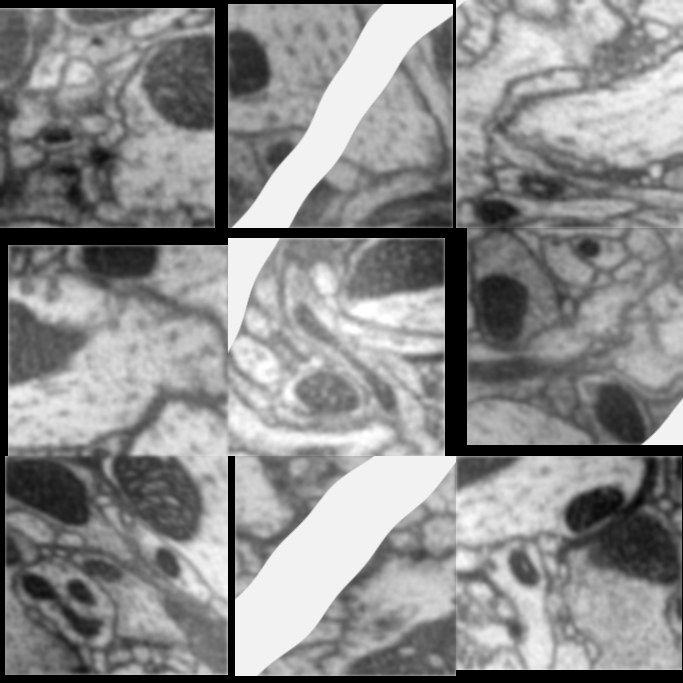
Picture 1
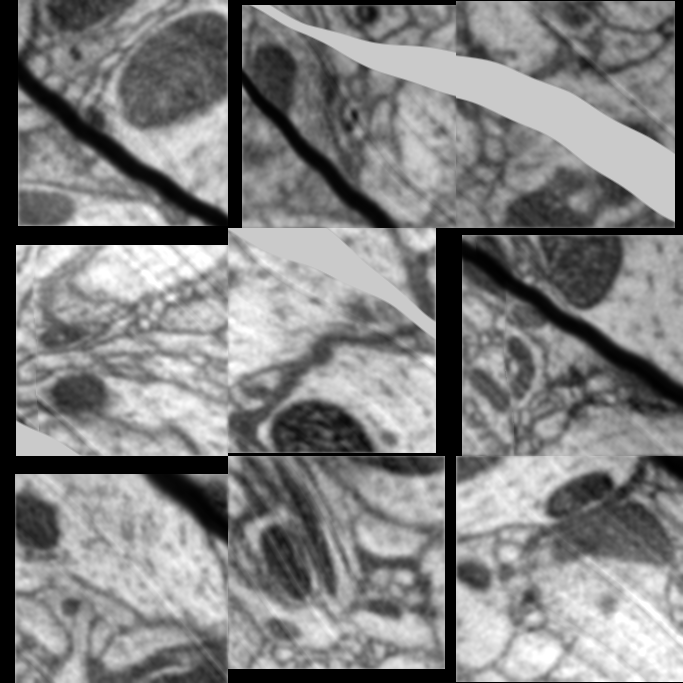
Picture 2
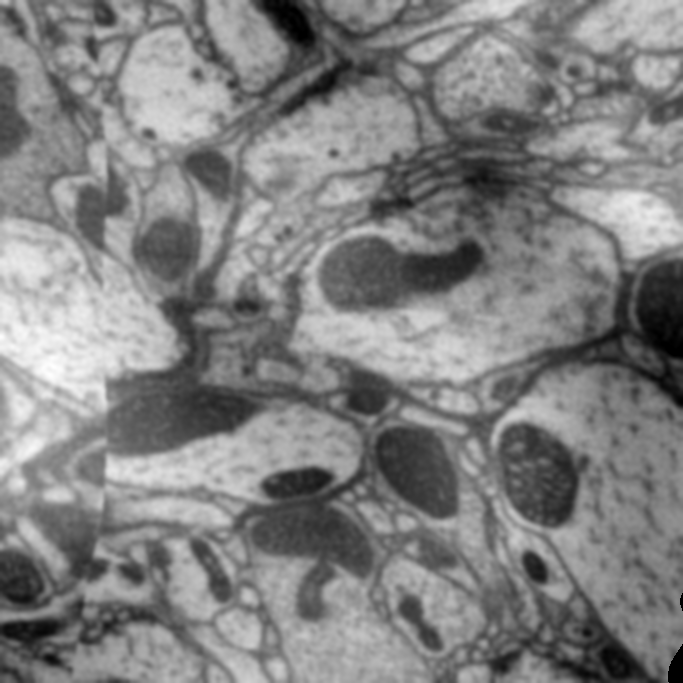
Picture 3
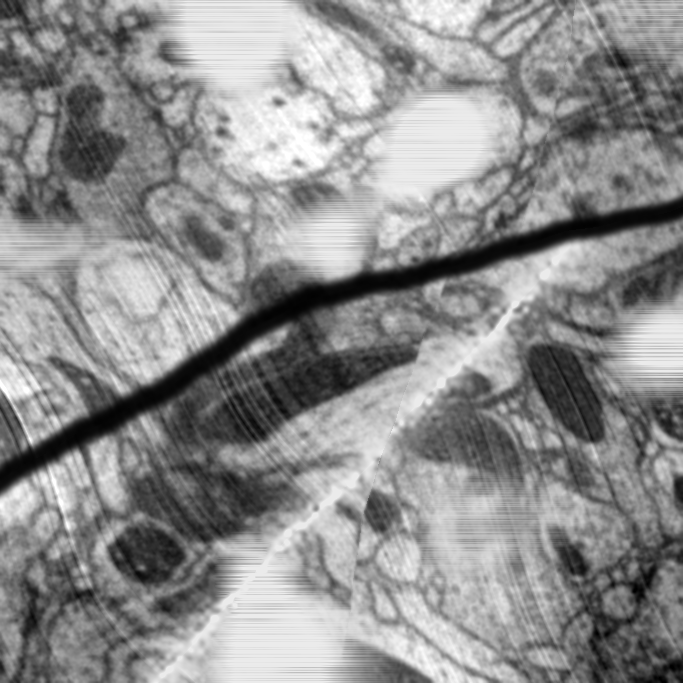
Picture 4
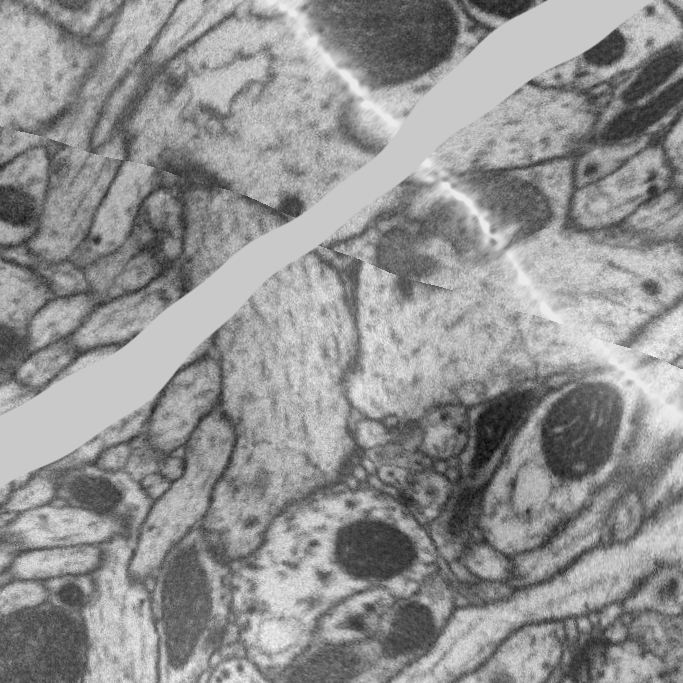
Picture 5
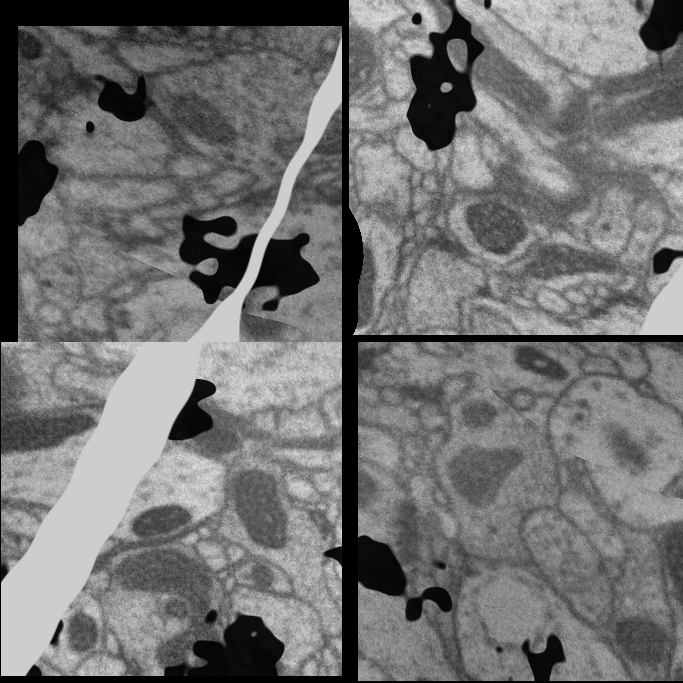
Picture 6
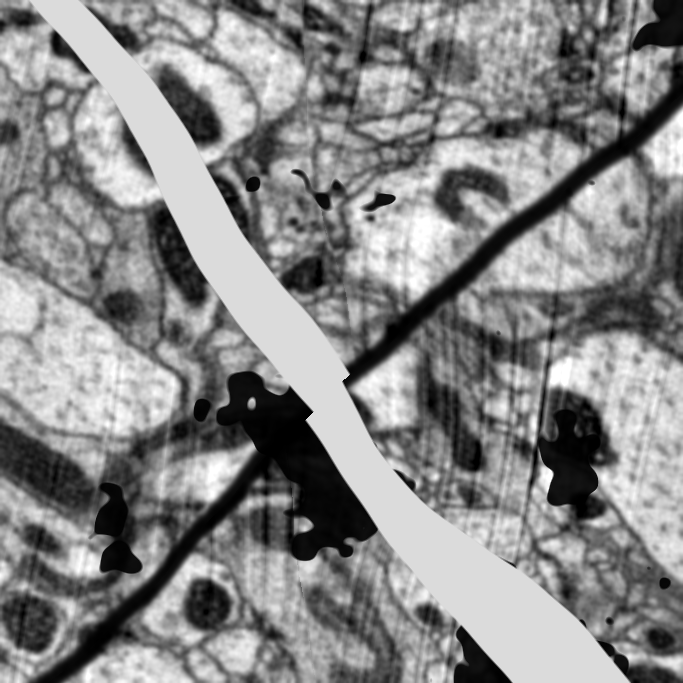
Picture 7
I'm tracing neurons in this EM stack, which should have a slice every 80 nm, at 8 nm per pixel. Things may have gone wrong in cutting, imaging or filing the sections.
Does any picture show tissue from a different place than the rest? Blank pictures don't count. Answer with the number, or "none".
5

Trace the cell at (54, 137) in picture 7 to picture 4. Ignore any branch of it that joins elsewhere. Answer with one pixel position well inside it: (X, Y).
(176, 113)

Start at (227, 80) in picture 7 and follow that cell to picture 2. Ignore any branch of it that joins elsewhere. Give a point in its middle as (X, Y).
(444, 146)

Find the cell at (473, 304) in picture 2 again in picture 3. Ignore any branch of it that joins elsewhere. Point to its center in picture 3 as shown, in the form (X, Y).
(371, 509)

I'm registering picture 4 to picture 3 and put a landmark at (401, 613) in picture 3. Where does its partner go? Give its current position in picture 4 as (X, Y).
(548, 534)

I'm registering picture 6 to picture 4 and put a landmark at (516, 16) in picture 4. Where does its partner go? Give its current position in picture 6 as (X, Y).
(164, 39)

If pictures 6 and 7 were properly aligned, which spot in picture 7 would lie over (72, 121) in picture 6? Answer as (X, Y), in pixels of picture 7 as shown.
(353, 83)

